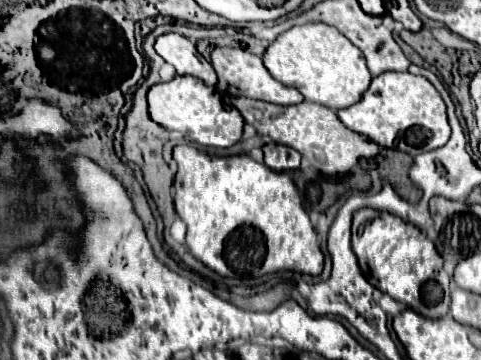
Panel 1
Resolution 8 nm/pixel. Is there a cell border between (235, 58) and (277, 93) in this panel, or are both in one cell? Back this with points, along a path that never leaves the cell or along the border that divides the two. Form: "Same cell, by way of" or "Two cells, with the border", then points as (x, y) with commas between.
Same cell, by way of (257, 74)

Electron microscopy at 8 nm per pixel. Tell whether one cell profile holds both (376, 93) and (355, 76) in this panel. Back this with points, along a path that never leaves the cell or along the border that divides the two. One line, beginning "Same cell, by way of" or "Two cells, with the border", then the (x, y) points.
Two cells, with the border (336, 111), (342, 110), (343, 108), (356, 104), (361, 99), (361, 96), (365, 93), (365, 90), (369, 88), (372, 77)

